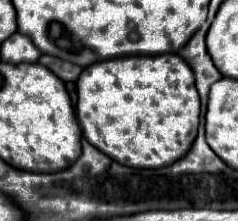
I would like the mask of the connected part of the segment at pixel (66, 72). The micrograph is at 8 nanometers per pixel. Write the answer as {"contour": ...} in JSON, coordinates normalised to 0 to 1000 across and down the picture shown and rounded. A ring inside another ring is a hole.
{"contour":[[[172,249],[164,267],[172,294],[189,294],[197,312],[214,312],[256,367],[324,367],[332,330],[340,330],[340,303],[332,294],[298,294],[290,276],[248,276],[239,258],[214,258],[214,249]]]}

